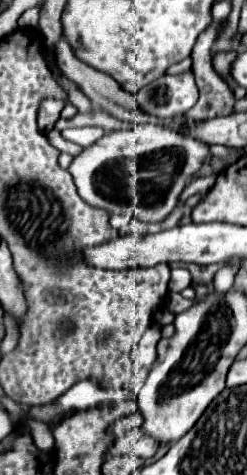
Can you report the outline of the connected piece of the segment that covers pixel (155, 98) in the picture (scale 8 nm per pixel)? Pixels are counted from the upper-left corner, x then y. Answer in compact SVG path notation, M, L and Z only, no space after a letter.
M193 70L181 72L177 76L165 74L137 94L141 108L159 118L185 114L197 104L197 98L199 92L193 78Z

